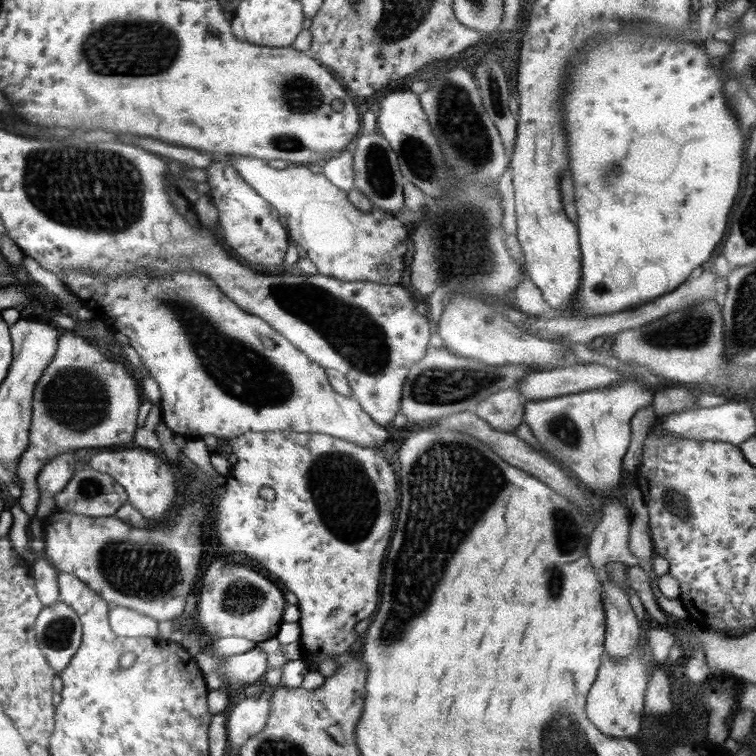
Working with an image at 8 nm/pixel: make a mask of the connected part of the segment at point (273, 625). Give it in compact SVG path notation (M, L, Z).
M216 558L202 578L202 590L197 607L198 622L214 636L238 636L255 643L277 635L282 615L288 605L285 595L262 573L235 562Z

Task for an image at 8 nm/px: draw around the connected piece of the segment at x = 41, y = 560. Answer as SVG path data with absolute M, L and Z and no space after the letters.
M40 556L30 567L34 579L34 588L44 607L59 601L57 568L46 558Z

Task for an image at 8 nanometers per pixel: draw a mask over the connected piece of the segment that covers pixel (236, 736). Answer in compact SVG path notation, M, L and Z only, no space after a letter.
M268 686L259 698L244 697L226 721L227 737L231 745L240 748L249 738L262 732L270 714L270 694L276 687Z

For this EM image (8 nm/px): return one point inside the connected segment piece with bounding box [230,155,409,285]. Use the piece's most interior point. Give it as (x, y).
(343, 242)

